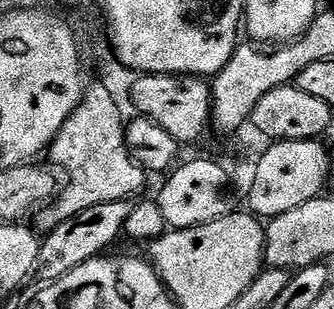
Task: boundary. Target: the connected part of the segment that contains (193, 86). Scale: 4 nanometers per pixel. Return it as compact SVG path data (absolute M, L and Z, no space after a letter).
M141 75L138 80L129 91L137 115L146 115L155 121L155 125L167 129L167 133L182 145L197 143L204 137L205 127L207 131L211 123L213 105L210 84L204 78L196 75Z

